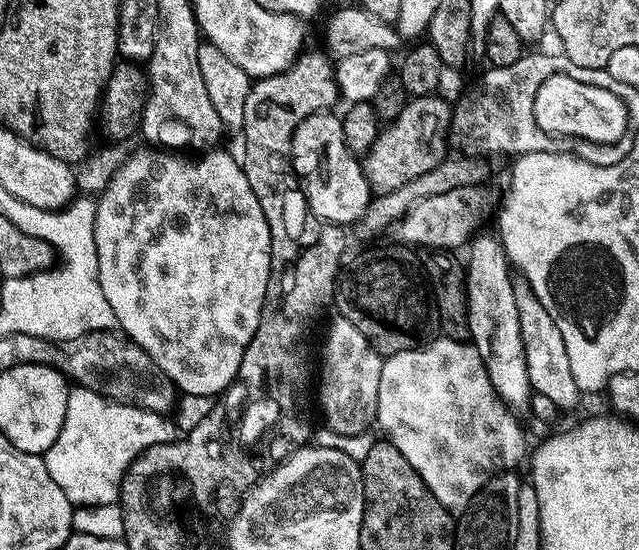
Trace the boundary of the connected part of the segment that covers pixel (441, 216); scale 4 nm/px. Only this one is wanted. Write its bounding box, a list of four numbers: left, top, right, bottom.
[396,188,495,251]

